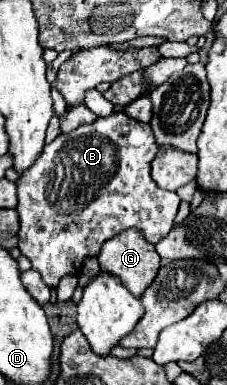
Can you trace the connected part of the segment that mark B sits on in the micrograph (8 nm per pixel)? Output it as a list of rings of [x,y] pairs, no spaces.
[[[125,113],[99,117],[91,125],[83,125],[67,135],[59,135],[37,157],[33,167],[25,171],[17,183],[19,213],[19,251],[31,261],[49,289],[57,289],[61,277],[79,275],[87,257],[97,257],[101,245],[125,229],[137,229],[151,245],[159,243],[173,229],[179,209],[177,193],[169,193],[151,179],[151,161],[157,155],[157,143],[151,125],[139,123]]]

